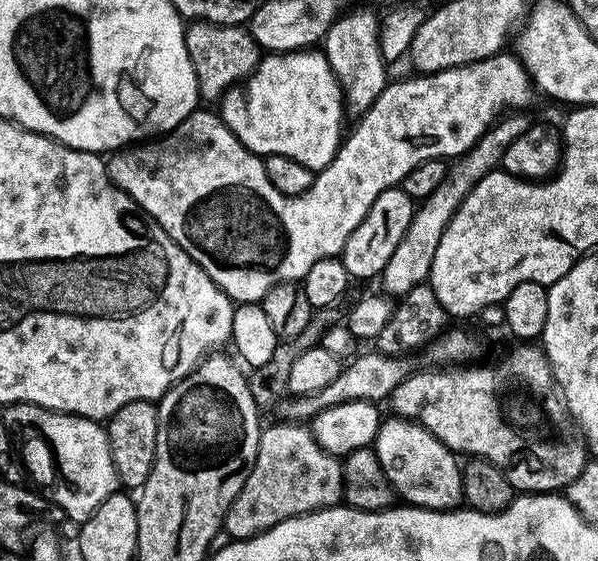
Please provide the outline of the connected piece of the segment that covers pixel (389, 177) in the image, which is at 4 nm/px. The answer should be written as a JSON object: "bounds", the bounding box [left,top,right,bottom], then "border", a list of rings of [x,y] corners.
{"bounds":[107,53,534,304],"border":[[[512,53],[492,55],[488,59],[483,59],[477,63],[468,63],[464,67],[451,67],[445,71],[420,73],[415,77],[417,79],[404,79],[401,83],[389,82],[378,97],[378,101],[374,101],[371,109],[366,114],[359,116],[357,123],[360,124],[349,135],[347,132],[346,138],[341,142],[336,156],[330,161],[330,165],[326,169],[315,172],[310,189],[304,195],[283,195],[278,189],[274,189],[274,185],[270,185],[270,177],[266,177],[263,158],[255,155],[253,151],[245,149],[238,141],[236,134],[225,125],[219,114],[212,112],[211,115],[210,112],[203,111],[203,109],[197,109],[192,114],[187,115],[170,132],[147,141],[119,148],[107,160],[108,175],[116,186],[121,187],[228,294],[229,299],[237,304],[260,303],[266,297],[266,293],[270,293],[270,289],[274,289],[274,285],[303,281],[306,273],[310,273],[310,265],[314,265],[314,261],[339,256],[343,252],[350,233],[354,233],[354,229],[358,229],[358,225],[362,221],[362,217],[366,217],[370,205],[374,205],[374,201],[378,201],[378,197],[386,189],[403,184],[406,173],[410,173],[410,169],[414,169],[414,165],[431,159],[444,159],[449,157],[448,155],[454,155],[453,157],[464,155],[482,138],[485,131],[496,123],[498,116],[504,111],[503,107],[510,107],[506,109],[527,108],[528,98],[531,97],[532,91],[534,92],[534,84],[528,77],[528,70],[520,64],[519,59]]]}

